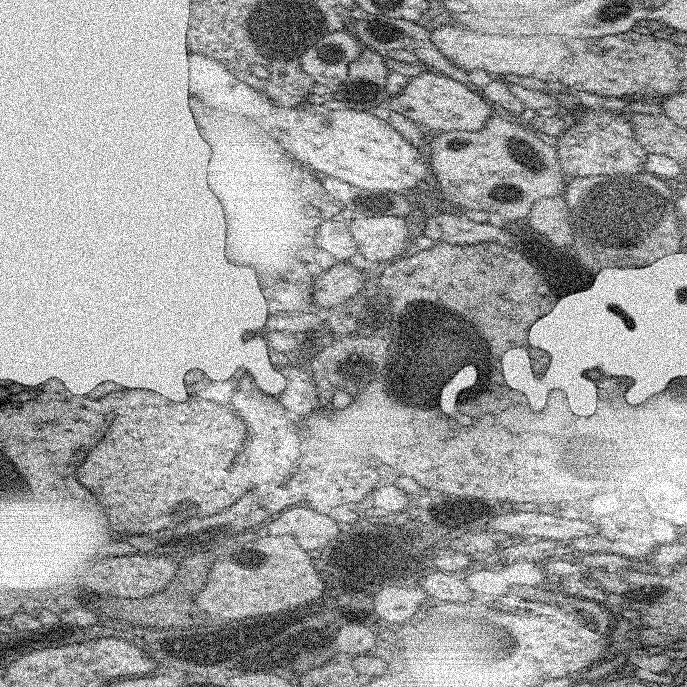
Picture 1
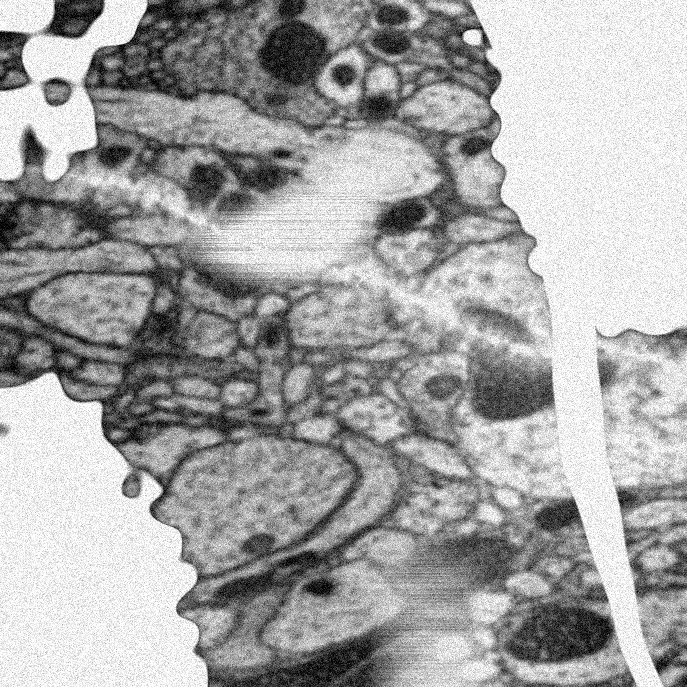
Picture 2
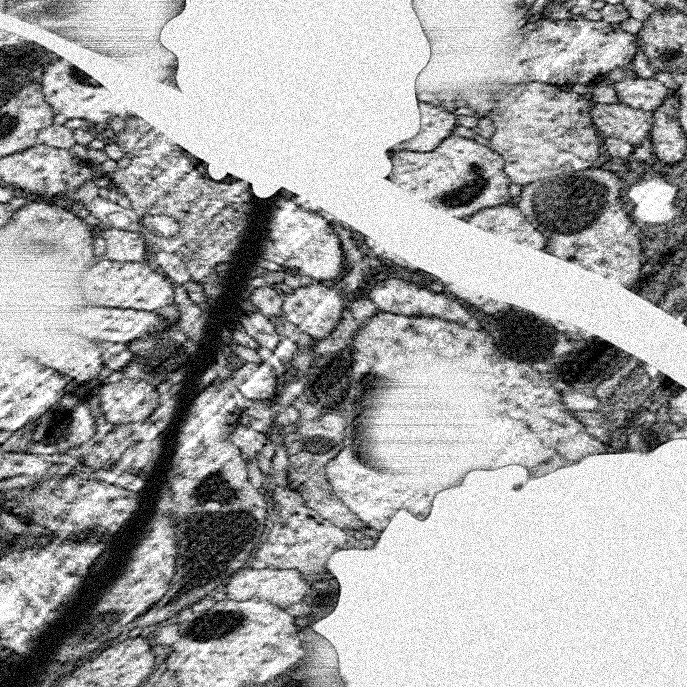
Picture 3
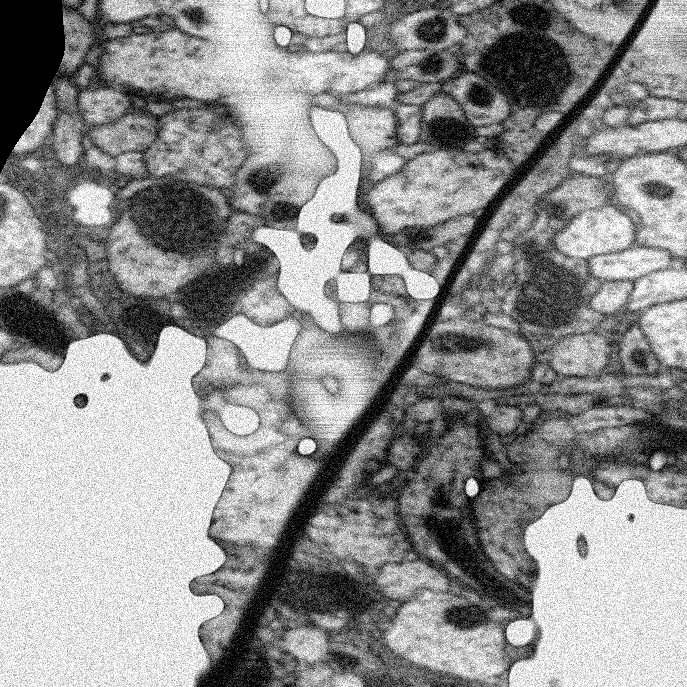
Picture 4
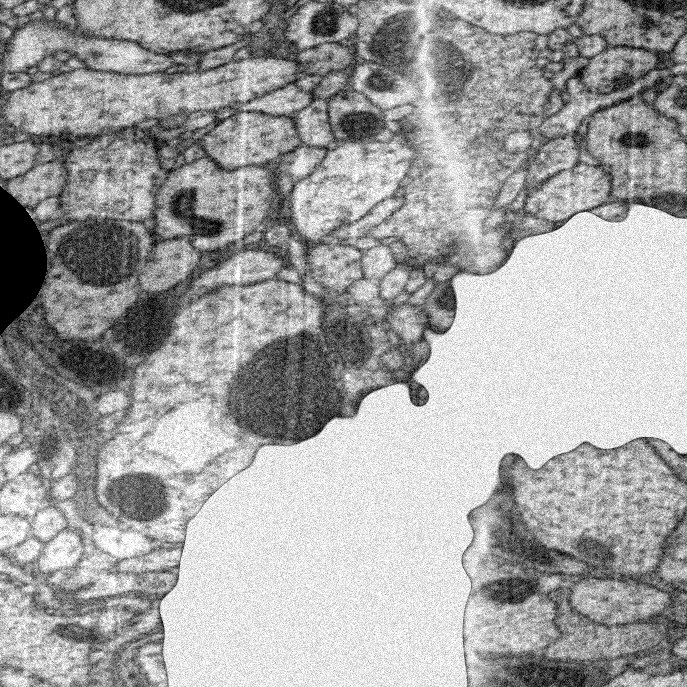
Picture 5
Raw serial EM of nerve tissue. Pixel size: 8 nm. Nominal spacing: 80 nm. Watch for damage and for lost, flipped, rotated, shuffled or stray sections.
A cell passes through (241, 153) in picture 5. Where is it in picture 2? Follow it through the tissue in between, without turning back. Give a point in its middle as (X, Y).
(449, 107)

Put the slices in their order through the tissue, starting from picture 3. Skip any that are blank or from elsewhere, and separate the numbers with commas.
3, 5, 4, 1, 2

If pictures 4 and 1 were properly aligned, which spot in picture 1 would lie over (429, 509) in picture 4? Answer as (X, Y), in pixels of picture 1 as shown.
(269, 446)

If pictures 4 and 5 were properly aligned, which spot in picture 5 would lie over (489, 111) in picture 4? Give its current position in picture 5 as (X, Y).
(390, 92)

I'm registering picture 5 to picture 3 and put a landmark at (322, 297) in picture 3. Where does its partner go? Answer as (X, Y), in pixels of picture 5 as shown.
(324, 262)

